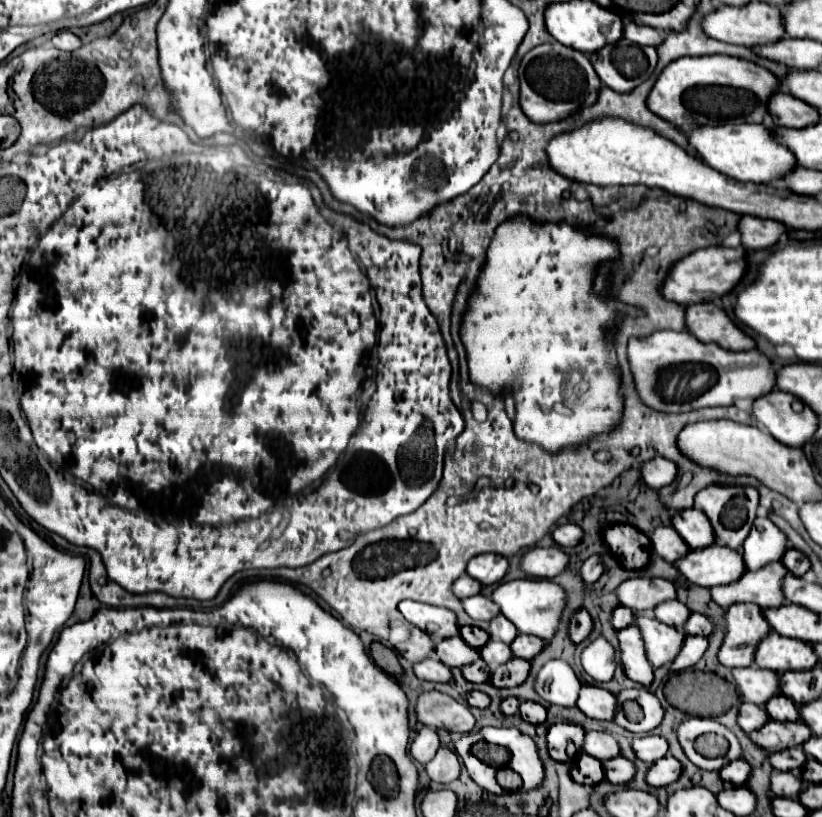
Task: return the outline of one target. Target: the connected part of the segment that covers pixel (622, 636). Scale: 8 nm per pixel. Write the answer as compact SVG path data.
M628 625L624 629L618 631L618 643L620 643L620 659L622 659L622 665L624 665L624 673L648 687L654 679L654 669L650 667L646 655L644 655L644 643L640 639L640 631L636 631L634 625Z

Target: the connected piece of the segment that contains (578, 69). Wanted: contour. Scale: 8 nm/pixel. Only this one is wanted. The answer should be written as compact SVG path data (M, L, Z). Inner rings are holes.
M556 41L538 45L532 51L528 51L520 61L518 79L520 79L520 107L524 115L536 123L560 121L580 111L580 107L592 105L600 91L600 79L596 79L596 73L588 63L588 55L564 47L562 43Z

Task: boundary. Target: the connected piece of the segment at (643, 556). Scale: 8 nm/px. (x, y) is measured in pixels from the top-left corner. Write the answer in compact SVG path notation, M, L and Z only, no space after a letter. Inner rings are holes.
M630 525L602 527L602 539L626 569L640 569L648 563L652 545L646 535Z

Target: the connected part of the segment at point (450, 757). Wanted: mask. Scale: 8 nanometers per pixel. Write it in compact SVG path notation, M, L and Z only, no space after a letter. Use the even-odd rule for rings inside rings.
M440 747L436 757L426 765L426 773L436 783L452 783L460 775L458 755L446 747Z

